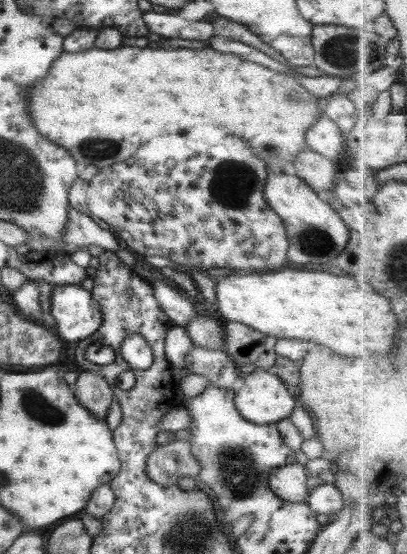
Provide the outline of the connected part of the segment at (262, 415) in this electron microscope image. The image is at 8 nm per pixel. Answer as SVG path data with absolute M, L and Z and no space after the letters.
M258 368L241 375L233 404L240 417L253 424L275 424L297 406L289 387L273 371Z

